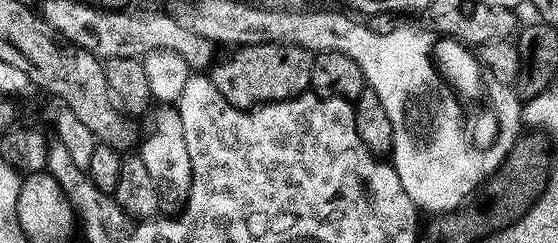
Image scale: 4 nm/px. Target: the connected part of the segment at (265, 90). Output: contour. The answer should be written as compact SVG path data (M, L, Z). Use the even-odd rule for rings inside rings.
M263 43L243 45L234 48L230 53L233 54L222 61L220 58L207 73L215 83L219 95L223 95L227 103L242 107L267 105L270 101L286 101L292 97L300 97L309 89L315 56L312 49L283 43Z

